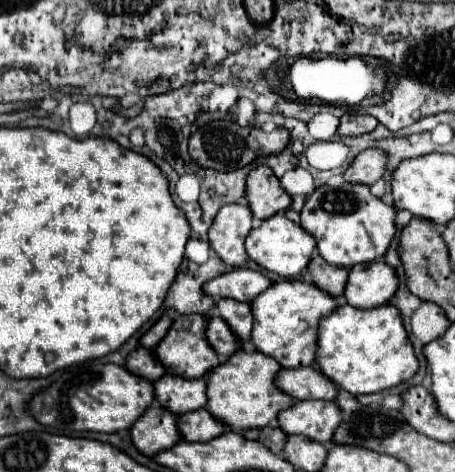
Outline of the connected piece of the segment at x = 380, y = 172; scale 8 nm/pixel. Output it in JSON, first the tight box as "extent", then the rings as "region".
{"extent":[344,148,386,186],"region":[[[370,148],[354,158],[354,162],[344,172],[344,180],[370,186],[384,176],[384,168],[386,168],[386,154],[382,150]]]}

